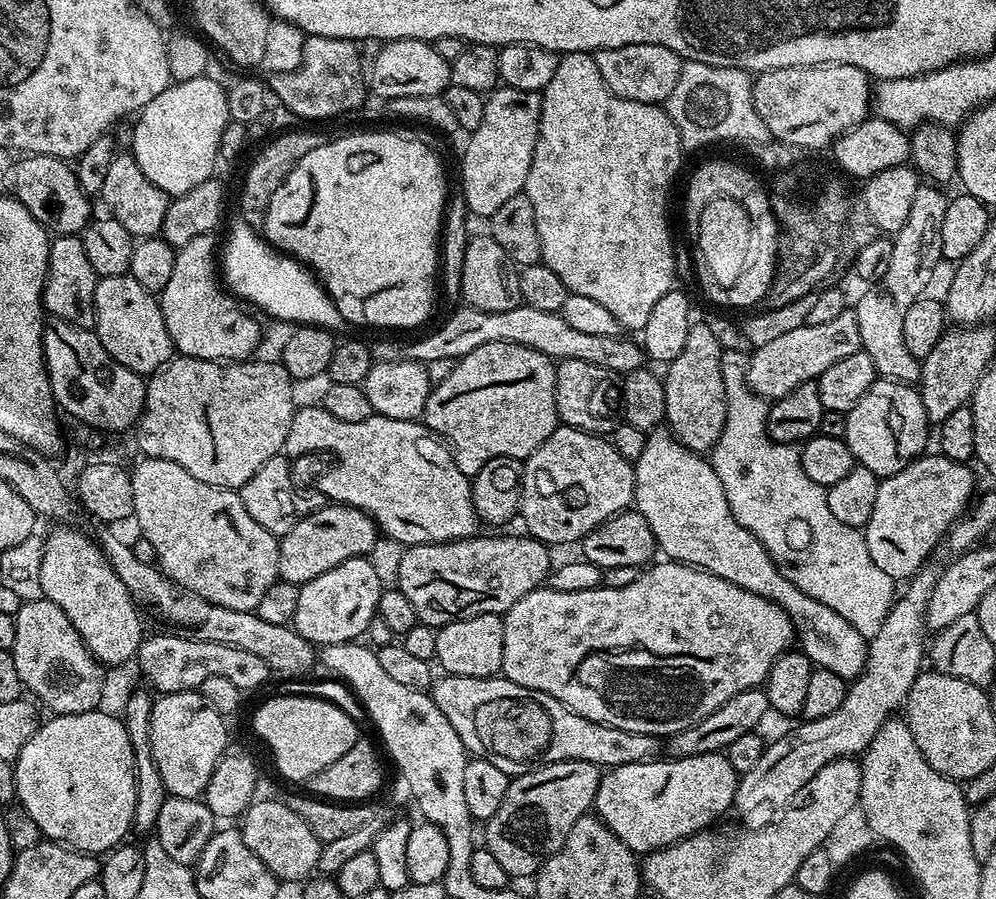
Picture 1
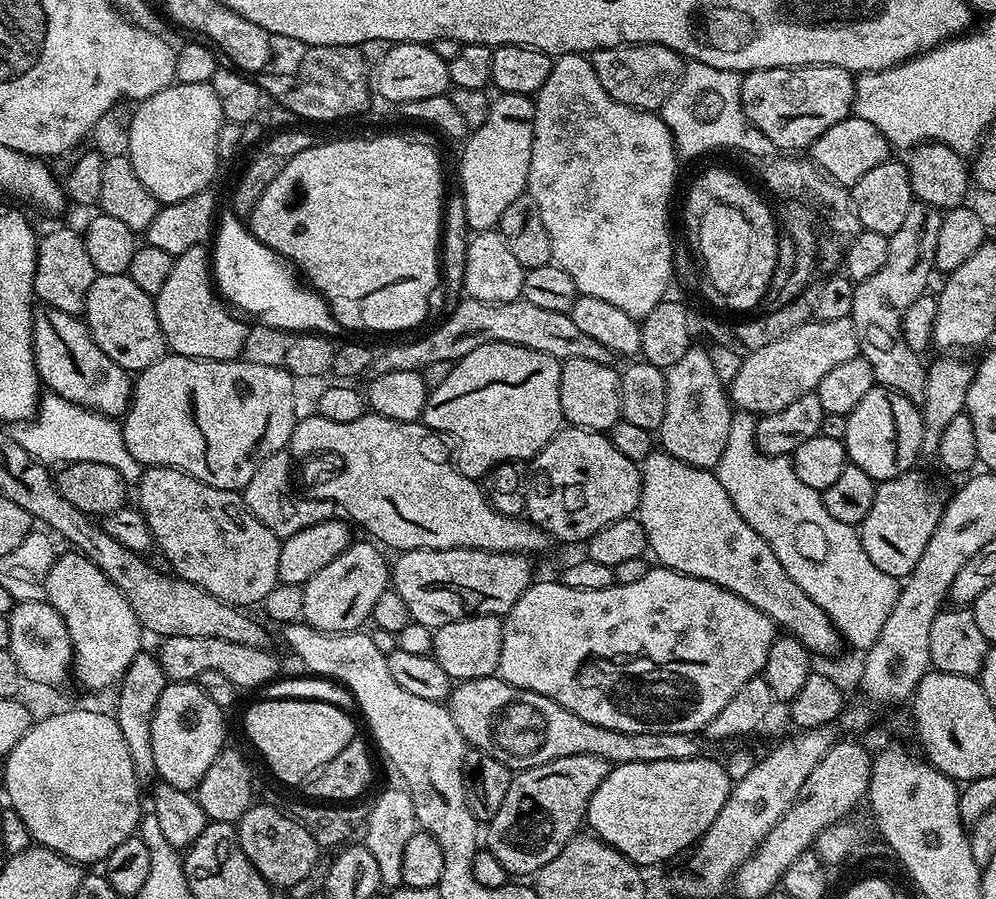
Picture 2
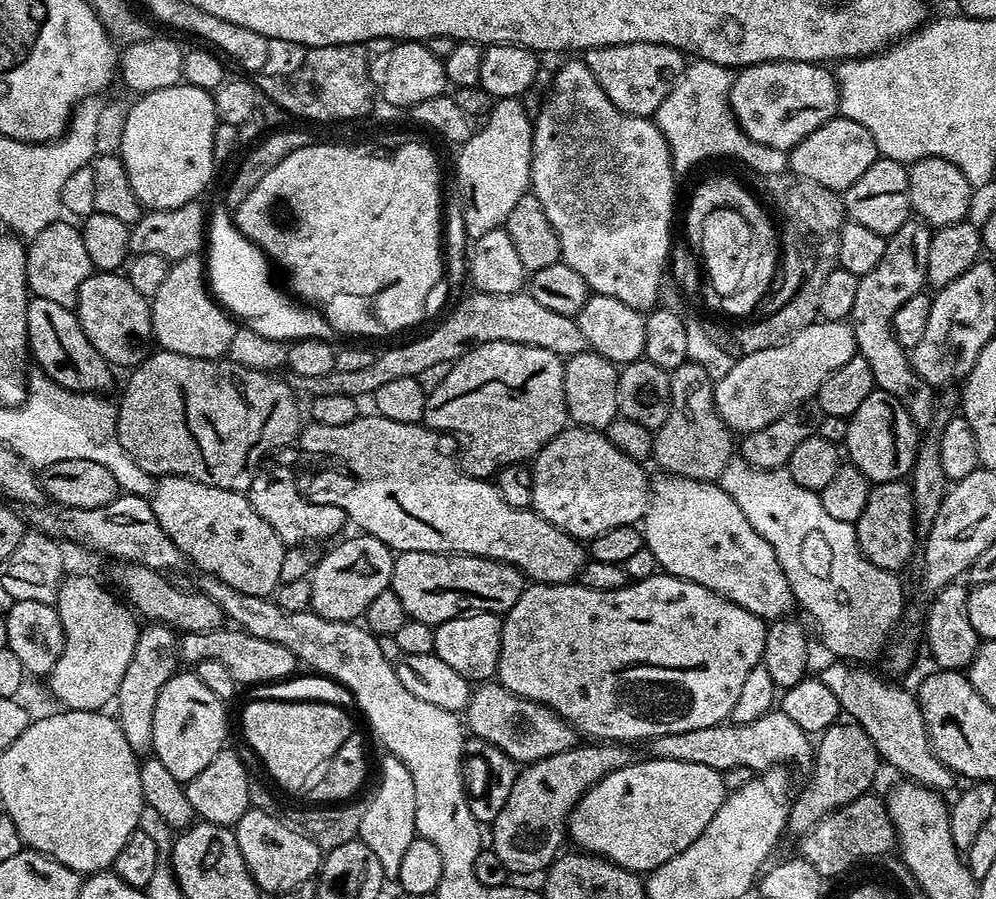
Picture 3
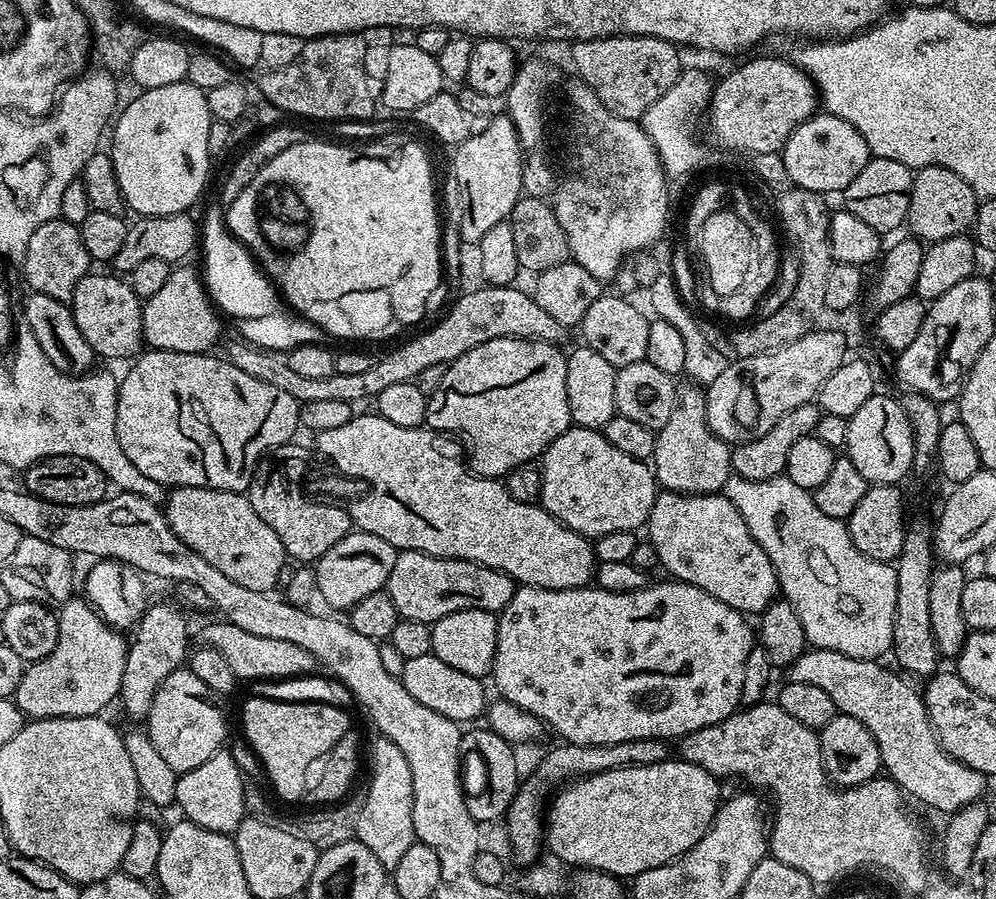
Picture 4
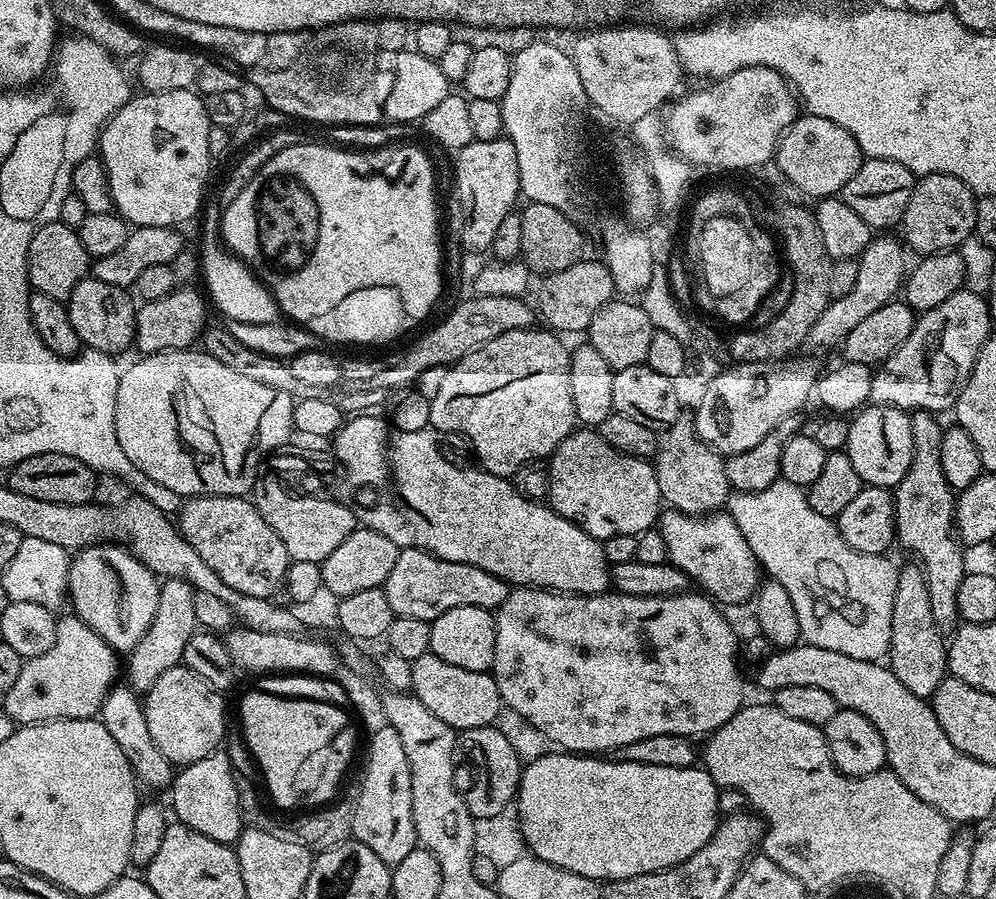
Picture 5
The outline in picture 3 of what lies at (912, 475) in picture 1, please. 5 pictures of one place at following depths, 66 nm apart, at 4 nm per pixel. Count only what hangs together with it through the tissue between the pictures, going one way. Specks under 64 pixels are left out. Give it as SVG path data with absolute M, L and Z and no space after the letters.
M904 480L876 484L866 502L866 510L862 510L855 526L864 557L887 572L899 573L900 567L911 558L912 551L918 548L916 522L912 517L911 487Z

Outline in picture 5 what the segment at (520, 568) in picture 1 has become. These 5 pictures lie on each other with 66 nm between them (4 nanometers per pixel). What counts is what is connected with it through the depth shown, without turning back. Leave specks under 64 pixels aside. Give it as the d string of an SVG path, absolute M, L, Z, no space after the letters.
M406 548L398 554L398 562L394 562L394 570L382 585L386 598L390 598L390 606L397 616L422 618L426 621L437 620L446 610L454 610L454 606L478 606L495 610L506 602L510 585L494 574L486 574L478 566L470 566L462 562L446 562L439 560L420 548Z

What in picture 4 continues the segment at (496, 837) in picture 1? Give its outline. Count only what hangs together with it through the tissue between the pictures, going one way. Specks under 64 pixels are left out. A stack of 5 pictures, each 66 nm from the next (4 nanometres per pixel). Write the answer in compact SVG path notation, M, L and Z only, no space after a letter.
M631 740L617 744L569 744L560 742L557 745L557 748L550 749L541 758L536 773L529 780L527 777L517 788L516 796L508 807L506 817L508 848L520 866L531 866L541 859L540 848L542 852L546 844L546 805L557 786L563 785L565 782L575 781L577 778L592 776L596 772L605 772L611 768L650 766L667 760L670 756L669 745L662 740Z

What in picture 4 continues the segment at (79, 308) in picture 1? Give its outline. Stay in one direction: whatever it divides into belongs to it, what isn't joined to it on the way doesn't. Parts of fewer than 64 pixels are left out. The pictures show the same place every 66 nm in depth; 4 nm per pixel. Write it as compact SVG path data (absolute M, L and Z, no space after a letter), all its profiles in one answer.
M59 218L42 222L42 226L34 230L22 261L24 280L32 292L47 294L49 298L58 298L65 302L71 301L74 286L78 286L78 282L89 275L91 268L88 267L93 267L93 264L93 258L82 242L79 227Z

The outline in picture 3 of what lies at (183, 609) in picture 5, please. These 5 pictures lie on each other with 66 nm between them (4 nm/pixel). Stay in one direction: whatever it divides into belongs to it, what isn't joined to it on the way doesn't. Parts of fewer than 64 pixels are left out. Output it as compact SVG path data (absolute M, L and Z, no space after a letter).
M148 622L138 634L138 642L134 646L134 655L130 658L130 666L126 666L126 674L122 677L122 686L118 686L114 701L114 718L120 724L122 734L126 734L126 742L130 742L130 750L138 754L152 752L154 738L154 706L158 702L158 690L170 682L170 678L178 671L178 636L165 624Z

